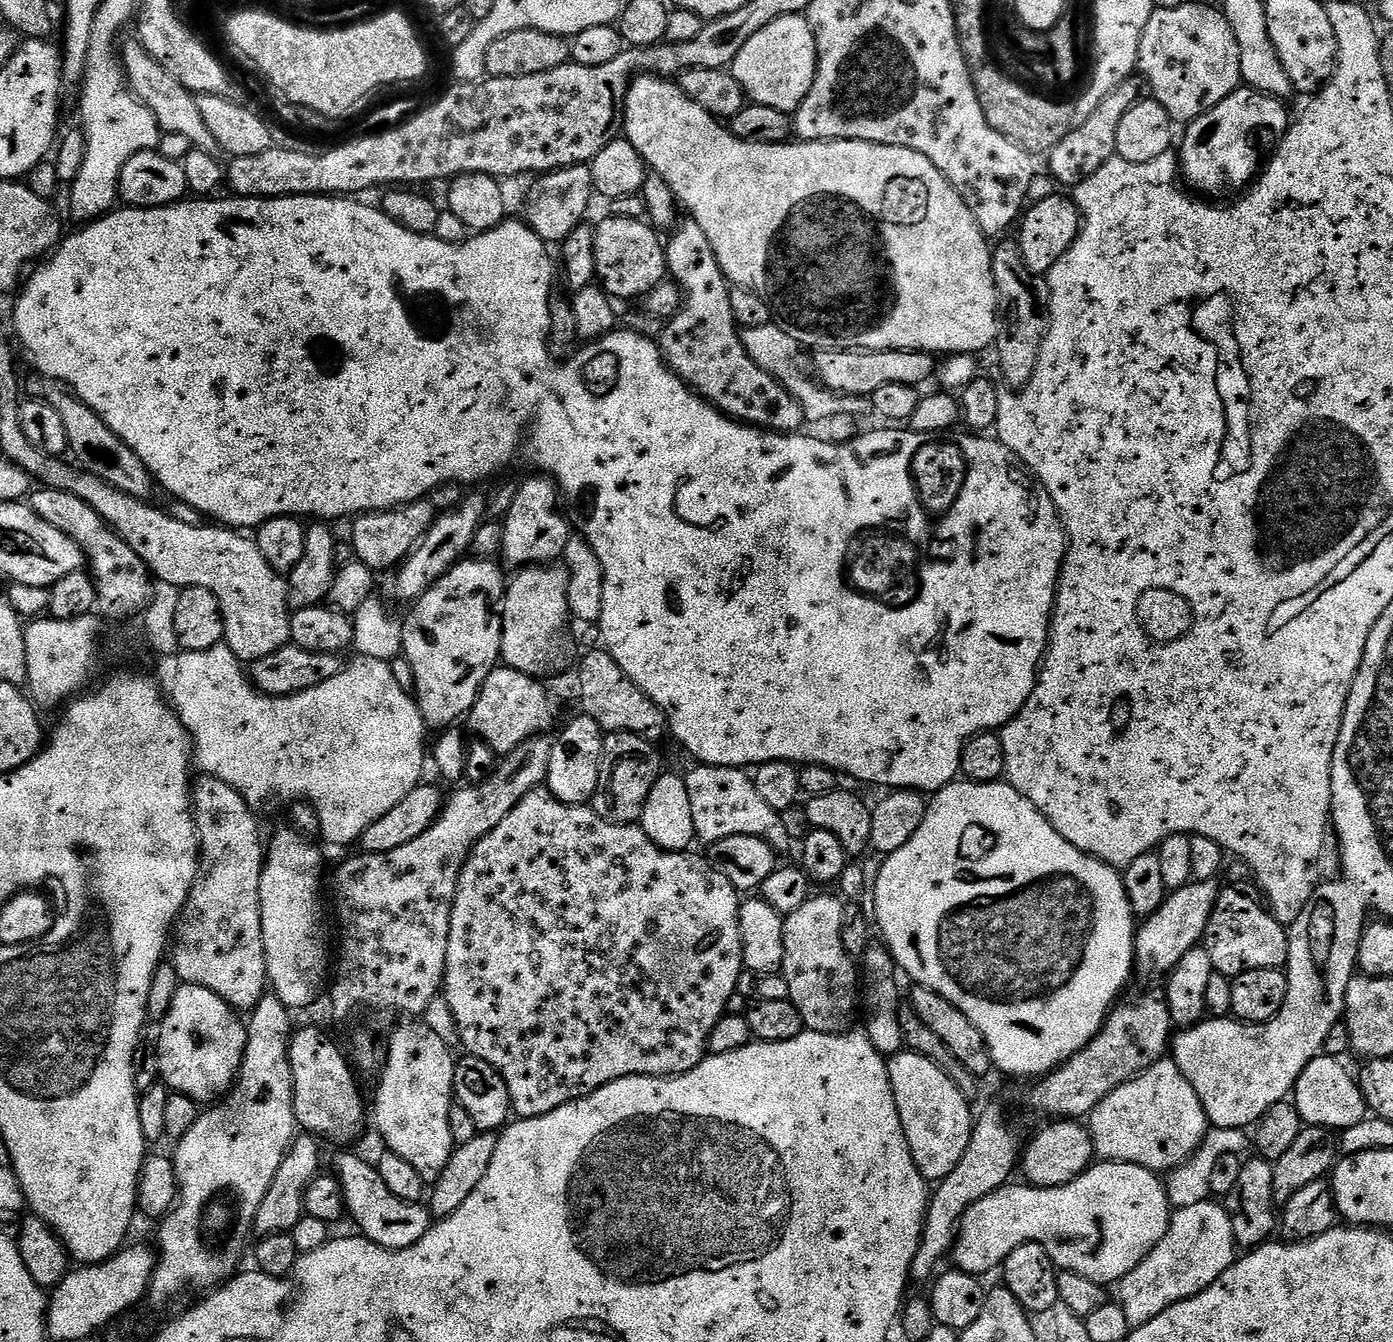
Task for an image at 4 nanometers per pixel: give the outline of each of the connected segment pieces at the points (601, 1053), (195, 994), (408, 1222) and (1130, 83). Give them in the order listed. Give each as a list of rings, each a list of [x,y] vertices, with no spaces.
[[[544,786],[534,789],[533,792],[528,792],[526,798],[522,798],[522,802],[518,802],[514,806],[514,810],[510,810],[510,814],[506,814],[506,818],[502,818],[502,822],[498,822],[498,826],[494,826],[494,830],[490,834],[486,834],[486,838],[479,840],[474,846],[474,850],[468,855],[468,861],[462,870],[460,881],[456,887],[456,901],[452,907],[452,917],[450,918],[450,942],[446,946],[446,970],[444,971],[442,1000],[448,1003],[448,1008],[452,1011],[452,1020],[456,1023],[456,1032],[460,1035],[461,1042],[464,1043],[465,1049],[463,1051],[467,1055],[482,1058],[482,1062],[490,1062],[490,1066],[494,1066],[494,1070],[498,1070],[498,1074],[502,1074],[502,1078],[506,1082],[506,1090],[510,1090],[513,1113],[519,1119],[529,1120],[550,1114],[561,1108],[563,1104],[580,1100],[583,1096],[588,1096],[594,1090],[598,1090],[618,1078],[626,1078],[627,1076],[681,1076],[690,1070],[694,1070],[694,1066],[703,1062],[708,1050],[710,1034],[714,1030],[714,1026],[718,1026],[718,1022],[729,1011],[728,1003],[731,1002],[732,996],[737,995],[738,978],[744,968],[744,951],[740,941],[740,905],[742,900],[735,886],[726,878],[722,878],[722,874],[718,874],[718,870],[714,870],[703,855],[692,855],[691,851],[663,852],[645,834],[639,823],[611,824],[603,820],[591,806],[564,804]]]
[[[181,984],[177,988],[170,1010],[158,1024],[158,1028],[160,1028],[159,1075],[172,1092],[181,1092],[184,1096],[189,1096],[191,1100],[197,1102],[205,1102],[204,1100],[216,1102],[235,1085],[236,1078],[240,1075],[240,1064],[244,1060],[244,1047],[248,1041],[245,1021],[239,1020],[236,1016],[239,1016],[237,1009],[229,1006],[222,998],[218,998],[218,994],[214,994],[202,986]]]
[[[340,1152],[333,1158],[332,1168],[336,1181],[342,1186],[347,1215],[352,1215],[353,1222],[360,1227],[357,1228],[359,1235],[374,1242],[379,1248],[389,1248],[392,1252],[409,1248],[432,1227],[434,1217],[431,1211],[423,1203],[411,1204],[402,1198],[394,1198],[394,1194],[386,1190],[386,1182],[382,1182],[375,1163],[367,1164],[362,1157],[352,1152]]]
[[[1133,74],[1130,78],[1122,81],[1118,87],[1082,122],[1079,126],[1073,127],[1062,142],[1058,142],[1047,153],[1048,172],[1060,184],[1075,186],[1081,184],[1086,178],[1090,178],[1108,160],[1116,156],[1116,143],[1118,142],[1118,125],[1122,123],[1122,118],[1126,115],[1126,110],[1134,106],[1145,95],[1146,84],[1139,75]]]

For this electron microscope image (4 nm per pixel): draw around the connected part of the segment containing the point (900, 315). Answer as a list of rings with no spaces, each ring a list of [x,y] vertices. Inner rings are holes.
[[[641,74],[641,75],[639,75],[639,76],[637,76],[637,77],[636,77],[636,79],[635,79],[635,80],[633,80],[633,81],[632,81],[632,85],[630,85],[630,87],[628,87],[628,97],[627,97],[627,98],[626,98],[626,99],[625,99],[625,100],[624,100],[624,118],[623,118],[623,121],[622,121],[622,128],[623,128],[623,127],[624,127],[624,132],[623,132],[623,135],[624,135],[624,136],[625,136],[625,137],[626,137],[626,138],[627,138],[627,139],[628,139],[628,140],[629,140],[629,142],[630,142],[630,143],[631,143],[631,144],[632,144],[632,145],[633,145],[633,146],[634,146],[634,150],[638,150],[638,154],[639,154],[639,155],[640,155],[640,157],[642,157],[642,158],[643,158],[643,159],[644,159],[644,162],[645,162],[645,165],[647,165],[647,167],[648,167],[648,168],[649,168],[649,169],[651,169],[651,171],[654,171],[654,172],[657,172],[657,173],[658,173],[658,174],[659,174],[659,175],[660,175],[660,176],[661,176],[661,177],[662,177],[662,178],[663,178],[663,180],[664,180],[664,181],[665,181],[665,182],[667,182],[667,184],[668,184],[668,185],[669,185],[669,186],[670,186],[670,190],[674,190],[674,194],[675,194],[675,195],[676,195],[676,199],[677,199],[677,201],[679,201],[679,203],[680,203],[680,204],[681,204],[681,205],[682,205],[682,208],[683,208],[683,211],[684,211],[684,208],[685,208],[685,210],[686,210],[686,211],[688,211],[688,212],[685,212],[685,213],[687,213],[687,215],[688,215],[688,216],[689,216],[689,217],[691,217],[691,219],[694,219],[694,220],[696,220],[696,221],[697,221],[697,222],[698,222],[698,226],[702,226],[702,231],[703,231],[703,232],[705,232],[705,234],[706,234],[706,238],[710,238],[710,246],[714,246],[714,254],[715,254],[715,255],[716,255],[716,257],[717,257],[717,258],[718,258],[718,262],[719,262],[719,263],[720,263],[720,265],[721,265],[721,266],[722,266],[722,270],[723,270],[723,271],[724,271],[724,274],[725,274],[725,276],[727,276],[727,277],[728,277],[728,279],[729,279],[729,281],[731,281],[731,283],[732,283],[732,284],[733,284],[733,285],[736,285],[736,286],[739,286],[739,287],[741,287],[741,288],[748,288],[748,289],[750,289],[750,291],[752,291],[752,292],[756,292],[756,293],[757,293],[757,294],[758,294],[758,295],[759,295],[759,296],[761,296],[761,298],[763,298],[763,300],[764,300],[764,301],[766,301],[766,303],[767,303],[767,304],[768,304],[768,305],[769,305],[769,306],[770,306],[770,310],[771,310],[771,311],[772,311],[772,315],[773,315],[773,317],[774,317],[774,320],[775,320],[775,323],[777,323],[777,324],[779,324],[779,325],[780,325],[780,328],[781,328],[781,329],[782,329],[782,330],[783,330],[783,331],[784,331],[784,332],[785,332],[785,333],[786,333],[786,334],[790,334],[790,338],[794,338],[794,339],[795,339],[795,340],[796,340],[796,343],[797,343],[797,344],[799,344],[799,345],[801,345],[801,346],[803,346],[803,347],[804,347],[804,348],[805,348],[805,349],[808,349],[808,350],[831,350],[831,351],[834,351],[834,352],[850,352],[850,351],[853,351],[853,350],[855,350],[855,351],[857,351],[857,352],[877,352],[877,351],[878,351],[878,350],[902,350],[902,349],[903,349],[903,348],[904,348],[904,349],[906,349],[906,351],[908,351],[908,352],[931,352],[931,353],[933,353],[933,354],[941,354],[941,353],[940,353],[940,352],[944,352],[944,353],[943,353],[943,354],[980,354],[980,351],[982,351],[982,350],[983,350],[983,348],[988,348],[988,349],[991,349],[991,348],[992,348],[992,347],[993,347],[993,345],[995,345],[995,342],[996,342],[996,332],[997,332],[997,330],[998,330],[998,329],[999,329],[999,328],[1000,328],[1000,322],[999,322],[999,319],[998,319],[998,305],[997,305],[997,302],[996,302],[996,283],[995,283],[995,282],[994,282],[994,274],[993,274],[993,273],[992,273],[992,253],[993,253],[993,249],[992,249],[992,248],[991,248],[991,247],[990,247],[990,240],[989,240],[989,237],[987,237],[987,236],[985,236],[985,234],[984,234],[984,231],[983,231],[983,230],[981,230],[981,229],[980,229],[980,227],[979,227],[979,226],[978,226],[978,222],[977,222],[977,221],[976,221],[976,219],[975,219],[975,218],[974,218],[974,214],[970,214],[970,210],[969,210],[969,209],[968,209],[968,207],[967,207],[967,206],[966,206],[966,202],[965,202],[965,201],[964,201],[964,200],[963,200],[963,198],[961,198],[961,196],[960,196],[960,195],[959,195],[959,194],[957,194],[957,192],[956,192],[956,189],[955,189],[955,188],[953,188],[953,187],[952,187],[952,184],[951,184],[951,182],[950,182],[950,181],[948,181],[948,180],[947,180],[947,178],[946,178],[946,177],[945,177],[945,176],[943,176],[943,174],[941,174],[941,172],[940,172],[940,171],[939,171],[939,170],[937,170],[937,169],[936,169],[936,167],[935,167],[935,166],[934,166],[934,162],[930,162],[930,158],[926,158],[926,157],[925,157],[925,156],[923,156],[923,155],[922,155],[922,154],[918,154],[918,153],[917,153],[917,152],[915,152],[915,151],[914,151],[914,150],[906,150],[906,149],[905,149],[905,148],[899,148],[899,147],[898,147],[898,146],[886,146],[886,145],[885,145],[885,144],[871,144],[871,143],[870,143],[870,142],[862,142],[862,141],[861,141],[861,140],[809,140],[809,141],[807,141],[807,142],[785,142],[785,143],[783,143],[783,144],[759,144],[759,143],[758,143],[758,142],[754,142],[754,141],[753,141],[753,140],[743,140],[743,139],[742,139],[742,138],[738,138],[738,137],[737,137],[737,136],[736,136],[736,135],[734,135],[734,133],[732,133],[732,130],[731,130],[731,127],[728,127],[728,126],[725,126],[725,125],[724,125],[724,124],[723,124],[723,123],[721,123],[721,121],[720,121],[720,120],[719,120],[719,119],[716,119],[716,118],[715,118],[715,116],[712,116],[712,115],[710,115],[710,113],[708,113],[708,112],[707,112],[707,111],[706,111],[706,110],[704,110],[704,109],[703,109],[703,108],[702,108],[702,106],[700,106],[700,105],[699,105],[699,104],[698,104],[698,102],[694,102],[694,101],[692,101],[692,100],[691,100],[691,99],[690,99],[690,98],[689,98],[689,97],[688,97],[688,96],[687,96],[687,94],[685,94],[685,93],[684,93],[684,91],[683,91],[683,89],[682,89],[682,88],[681,88],[681,85],[680,85],[680,84],[679,84],[679,83],[676,83],[676,82],[673,82],[673,81],[672,81],[672,80],[671,80],[671,79],[668,79],[668,78],[661,78],[661,77],[659,77],[659,76],[654,76],[654,75],[651,75],[651,74]]]

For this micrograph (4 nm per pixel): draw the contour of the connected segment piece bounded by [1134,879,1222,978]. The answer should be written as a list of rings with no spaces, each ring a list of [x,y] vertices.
[[[1197,879],[1185,888],[1175,889],[1162,902],[1159,910],[1139,925],[1134,957],[1134,972],[1137,977],[1167,977],[1174,966],[1182,962],[1184,955],[1203,941],[1210,914],[1214,914],[1214,906],[1222,891],[1221,885],[1216,883],[1215,879]]]

